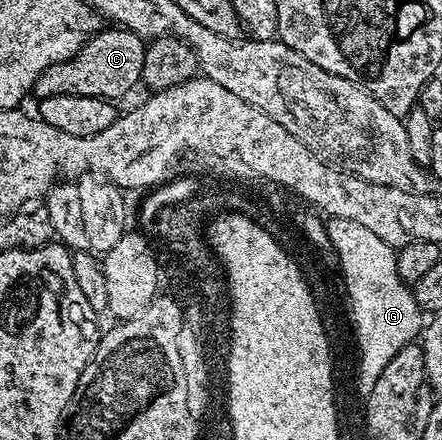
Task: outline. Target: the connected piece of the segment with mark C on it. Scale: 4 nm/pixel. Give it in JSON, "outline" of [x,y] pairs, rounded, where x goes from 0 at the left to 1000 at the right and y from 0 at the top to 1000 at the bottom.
{"outline":[[[233,64],[199,89],[172,127],[100,155],[100,164],[86,168],[75,220],[93,227],[109,218],[217,218],[269,227],[319,189],[330,111],[333,98],[321,84],[294,68]]]}

